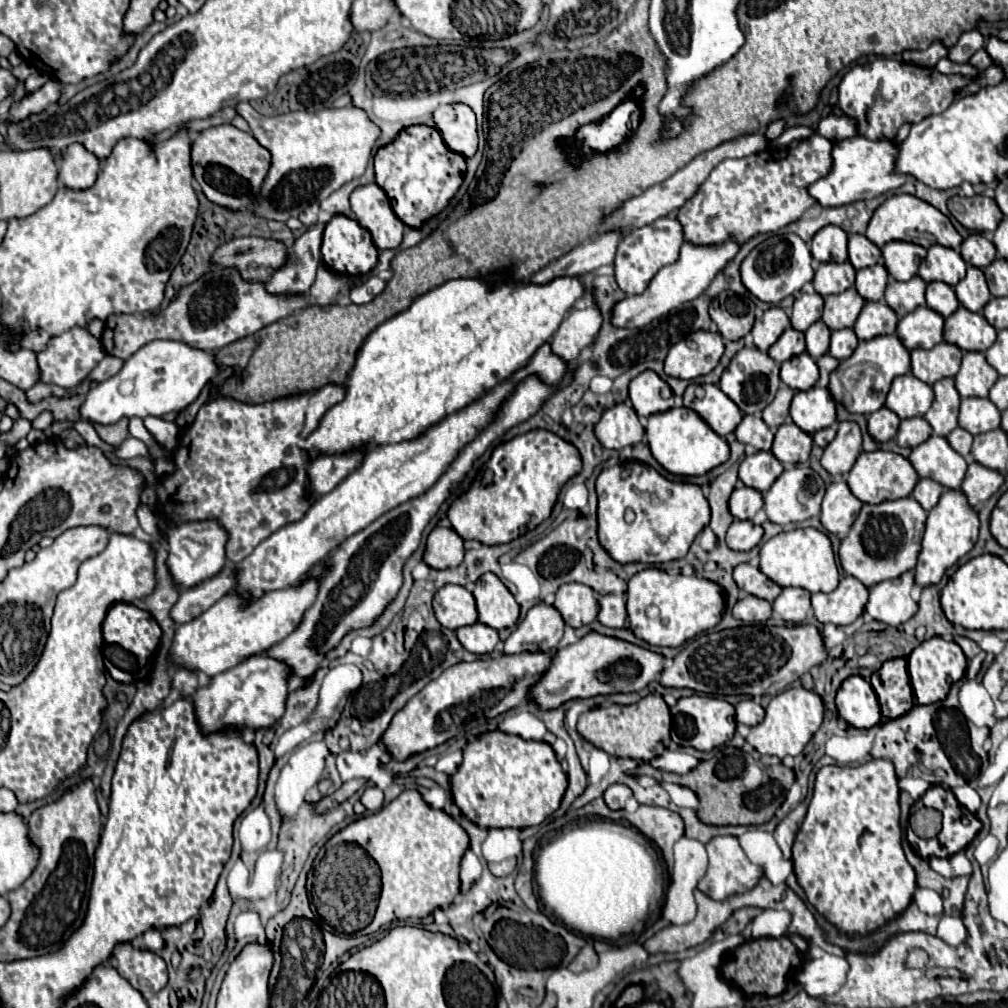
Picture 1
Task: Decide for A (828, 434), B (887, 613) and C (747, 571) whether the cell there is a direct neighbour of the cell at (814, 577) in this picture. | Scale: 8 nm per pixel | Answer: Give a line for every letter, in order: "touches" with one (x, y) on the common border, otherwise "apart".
A: apart
B: apart
C: touches (769, 577)

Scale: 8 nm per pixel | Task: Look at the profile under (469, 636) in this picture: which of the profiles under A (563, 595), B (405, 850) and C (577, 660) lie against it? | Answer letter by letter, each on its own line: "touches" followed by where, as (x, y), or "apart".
A: apart
B: apart
C: apart

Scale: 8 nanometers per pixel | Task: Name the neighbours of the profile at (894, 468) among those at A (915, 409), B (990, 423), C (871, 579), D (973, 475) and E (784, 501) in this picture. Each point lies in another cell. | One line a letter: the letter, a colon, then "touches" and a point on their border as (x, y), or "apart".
A: apart
B: apart
C: touches (887, 500)
D: apart
E: apart

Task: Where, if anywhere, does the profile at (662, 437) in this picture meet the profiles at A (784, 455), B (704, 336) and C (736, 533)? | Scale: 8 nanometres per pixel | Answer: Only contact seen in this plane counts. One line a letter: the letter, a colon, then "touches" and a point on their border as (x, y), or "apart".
A: apart
B: apart
C: apart

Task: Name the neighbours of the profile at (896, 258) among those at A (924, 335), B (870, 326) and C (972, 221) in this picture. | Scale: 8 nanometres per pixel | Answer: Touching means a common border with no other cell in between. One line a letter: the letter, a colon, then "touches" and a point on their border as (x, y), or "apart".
A: apart
B: apart
C: apart

